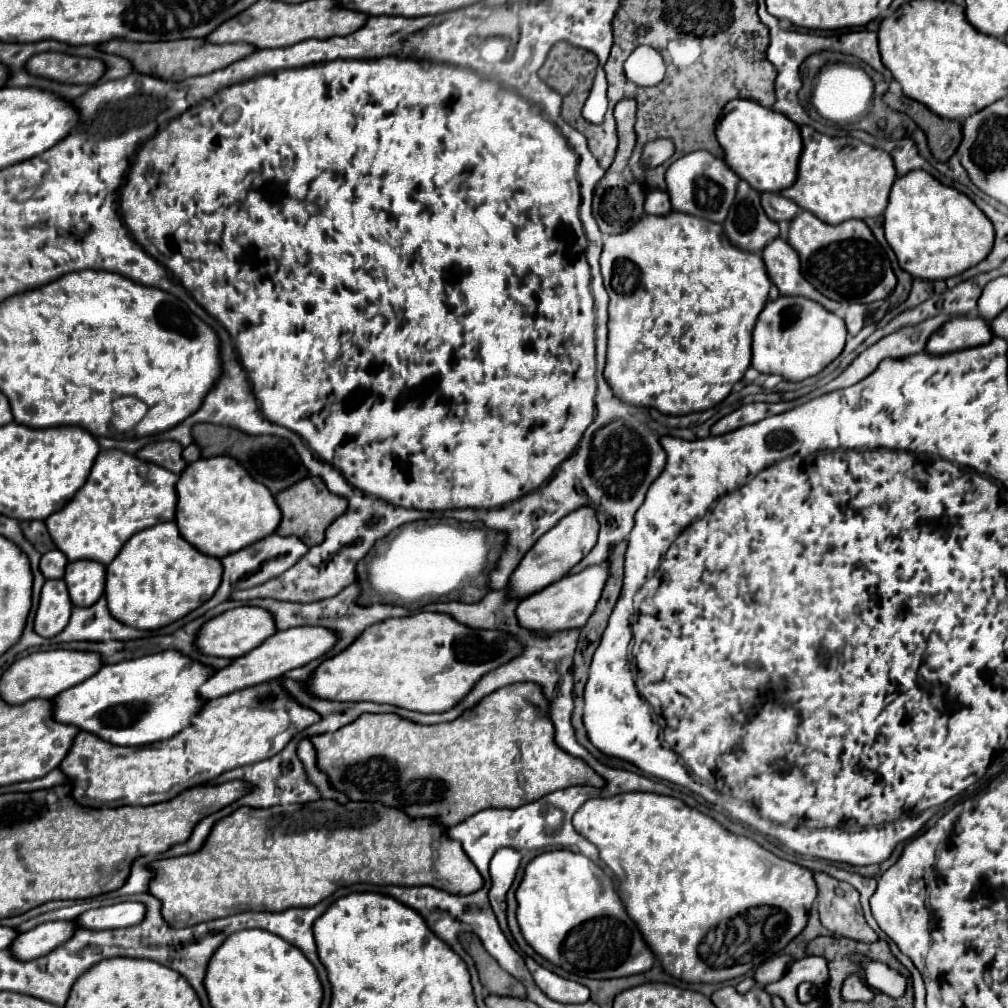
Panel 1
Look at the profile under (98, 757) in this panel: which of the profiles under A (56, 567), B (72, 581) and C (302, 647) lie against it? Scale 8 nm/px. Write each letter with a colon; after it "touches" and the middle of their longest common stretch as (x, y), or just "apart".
A: apart
B: apart
C: touches (242, 688)

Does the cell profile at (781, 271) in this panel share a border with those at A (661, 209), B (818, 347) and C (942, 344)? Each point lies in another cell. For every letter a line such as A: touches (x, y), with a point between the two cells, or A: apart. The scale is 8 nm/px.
A: apart
B: touches (811, 300)
C: apart

